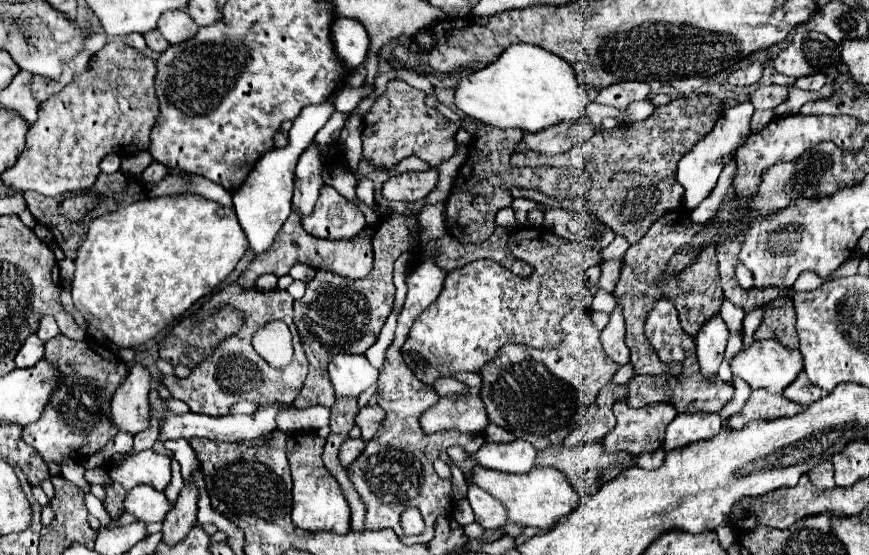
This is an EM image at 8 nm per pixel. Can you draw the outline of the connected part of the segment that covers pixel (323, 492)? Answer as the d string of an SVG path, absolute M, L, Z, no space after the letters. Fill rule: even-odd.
M291 433L287 437L287 459L293 475L293 525L305 531L349 531L349 505L339 491L339 483L327 473L321 461L325 439L315 433Z

